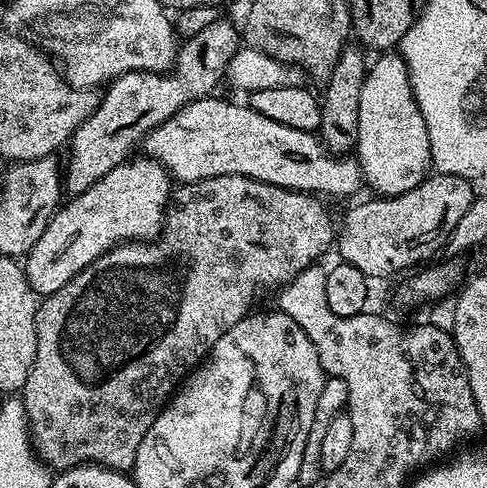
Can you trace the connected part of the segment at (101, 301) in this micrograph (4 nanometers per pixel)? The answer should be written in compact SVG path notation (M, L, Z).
M220 175L209 177L203 181L182 183L173 190L172 200L165 210L162 232L152 241L127 241L116 245L104 255L100 255L80 275L76 275L60 291L49 294L39 304L36 315L36 359L32 363L32 371L20 391L26 408L26 424L30 427L30 440L35 453L51 470L61 471L77 465L102 465L105 469L133 470L136 463L136 451L140 451L140 442L148 435L148 427L166 408L167 401L178 386L202 364L216 347L216 339L228 331L228 327L236 327L240 319L244 319L255 308L254 296L258 289L277 291L283 285L294 281L302 271L310 265L319 264L326 252L331 252L336 241L336 221L321 205L317 196L299 193L296 189L281 189L279 185L269 185L244 175Z

